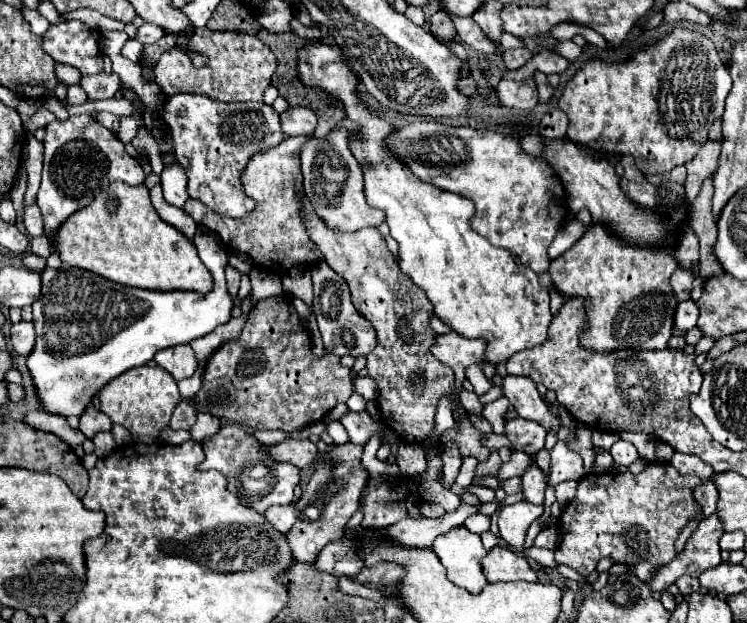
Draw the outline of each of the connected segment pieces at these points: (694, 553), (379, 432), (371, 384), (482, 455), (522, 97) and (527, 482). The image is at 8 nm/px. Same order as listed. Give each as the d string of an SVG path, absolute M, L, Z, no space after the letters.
M715 515L703 519L699 527L691 533L685 543L685 549L663 567L651 581L651 591L667 591L681 575L699 577L703 571L721 563L719 537L723 535L723 523Z
M365 411L363 413L347 413L343 419L341 419L343 427L347 429L349 433L349 443L355 443L355 445L361 445L365 447L367 441L371 437L379 437L383 439L383 427L381 423L377 423L375 419L371 419Z
M357 377L355 379L355 393L359 393L365 401L375 399L377 385L375 385L375 381L371 377Z
M465 411L461 413L459 429L451 429L443 439L445 439L445 441L447 441L447 439L455 439L455 441L459 443L459 449L461 449L461 455L463 455L463 457L473 455L473 457L477 457L479 461L485 461L485 459L489 457L489 449L485 449L485 447L481 445L481 441L479 441L479 439L481 439L481 431L471 425L471 421L467 419L467 413L465 413Z
M533 79L521 83L521 81L501 81L497 85L497 99L501 105L509 109L521 109L531 111L537 105L537 91Z
M533 463L527 473L521 477L523 481L523 499L535 505L543 505L545 501L545 475L543 471Z

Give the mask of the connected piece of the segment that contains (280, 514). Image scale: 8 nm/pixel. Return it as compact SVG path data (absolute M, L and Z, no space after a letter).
M283 505L283 507L269 507L265 513L265 519L281 533L287 533L291 525L295 523L295 505Z

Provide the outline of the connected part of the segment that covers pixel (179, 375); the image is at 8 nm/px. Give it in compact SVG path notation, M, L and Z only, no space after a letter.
M189 345L159 351L159 355L155 355L155 363L159 367L163 367L167 373L171 373L171 377L175 381L191 377L197 369L197 359L195 359L195 353Z

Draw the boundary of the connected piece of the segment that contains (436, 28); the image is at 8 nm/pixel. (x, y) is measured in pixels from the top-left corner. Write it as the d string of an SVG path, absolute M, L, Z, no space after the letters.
M437 11L437 13L429 19L427 27L431 29L431 33L433 33L433 37L435 37L437 41L441 41L441 43L453 43L453 41L455 41L455 35L457 35L455 25L453 25L451 17L445 15L443 11Z

